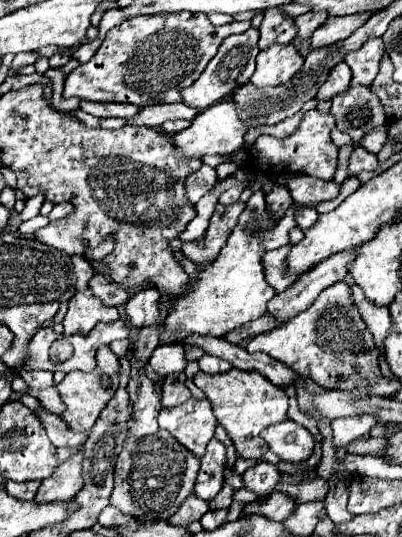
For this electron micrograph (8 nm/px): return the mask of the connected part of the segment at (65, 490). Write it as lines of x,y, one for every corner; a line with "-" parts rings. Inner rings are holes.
80,446
76,454
72,454
54,470
54,476
42,480
42,486
38,488
34,500
36,502
70,500
80,492
82,484
84,480
82,480
82,446

